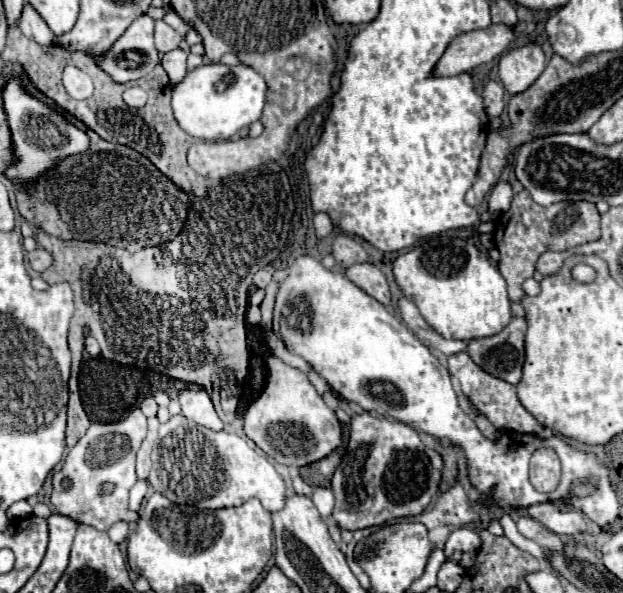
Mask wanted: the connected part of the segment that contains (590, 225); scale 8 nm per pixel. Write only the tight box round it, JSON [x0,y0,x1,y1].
[494,189,600,303]

